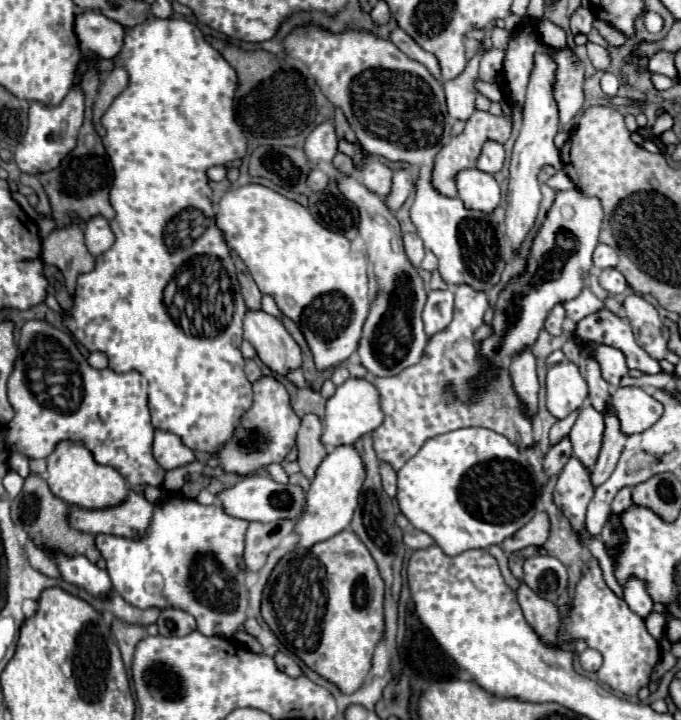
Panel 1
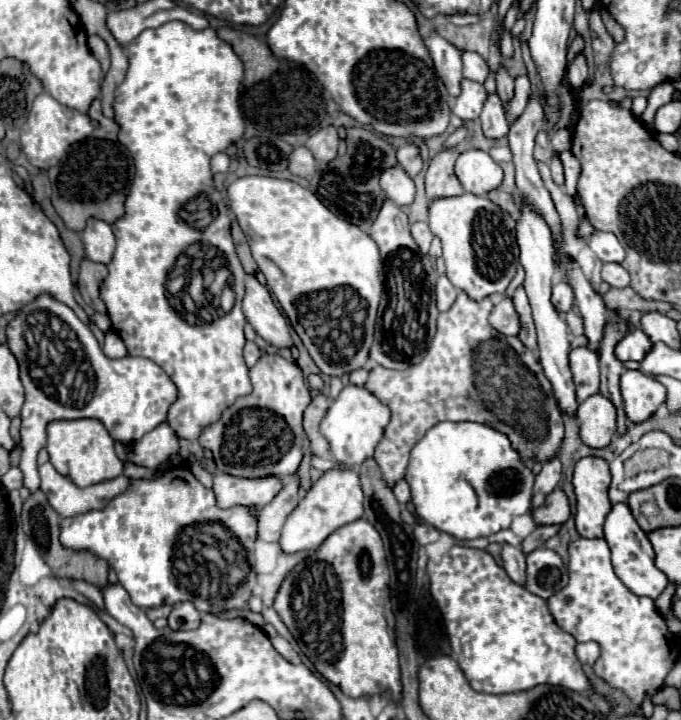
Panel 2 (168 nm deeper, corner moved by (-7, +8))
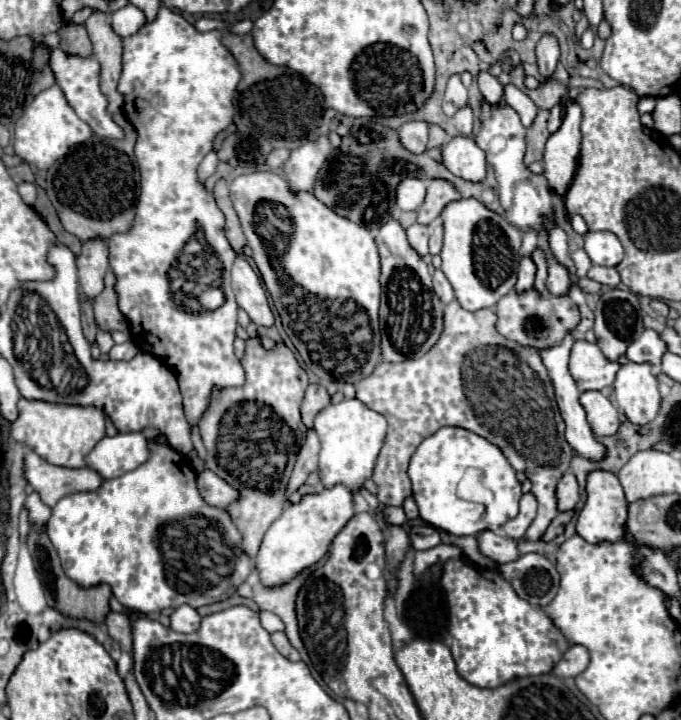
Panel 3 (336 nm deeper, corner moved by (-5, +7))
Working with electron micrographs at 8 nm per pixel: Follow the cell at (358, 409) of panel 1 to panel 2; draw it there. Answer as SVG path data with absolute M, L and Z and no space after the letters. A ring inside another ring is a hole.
M349 384L347 388L341 390L339 398L331 402L325 418L321 420L319 430L327 438L329 450L337 462L361 466L363 460L373 456L387 424L389 424L389 408L381 404L369 390Z

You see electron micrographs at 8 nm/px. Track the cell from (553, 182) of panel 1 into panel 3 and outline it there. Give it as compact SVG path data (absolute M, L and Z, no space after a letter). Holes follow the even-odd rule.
M575 99L565 101L565 115L563 123L557 133L553 133L545 147L545 179L555 195L565 195L569 183L577 169L579 157L579 143L581 143L581 107Z

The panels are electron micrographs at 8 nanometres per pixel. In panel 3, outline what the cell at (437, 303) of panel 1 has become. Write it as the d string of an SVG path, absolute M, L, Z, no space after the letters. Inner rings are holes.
M437 269L437 271L433 273L433 291L437 293L437 297L439 297L445 305L451 303L451 301L455 299L455 295L453 295L453 287L451 287L451 283L447 281L447 277L443 275L441 269Z

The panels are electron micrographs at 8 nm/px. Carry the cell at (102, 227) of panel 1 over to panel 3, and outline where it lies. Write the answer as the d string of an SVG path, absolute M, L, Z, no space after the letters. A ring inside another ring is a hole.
M87 239L77 259L81 291L93 299L103 289L103 277L109 267L109 249L105 239Z

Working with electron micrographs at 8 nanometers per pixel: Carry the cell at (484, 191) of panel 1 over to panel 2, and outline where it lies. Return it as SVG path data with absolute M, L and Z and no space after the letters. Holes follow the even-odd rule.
M477 148L463 150L457 156L455 174L463 188L477 196L495 190L503 180L503 170L499 168L499 164L487 152Z

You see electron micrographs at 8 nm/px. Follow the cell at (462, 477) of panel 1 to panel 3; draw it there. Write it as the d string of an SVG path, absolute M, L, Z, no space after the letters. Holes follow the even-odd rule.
M441 427L417 447L411 457L407 475L413 483L413 499L419 507L421 519L451 535L467 537L483 531L497 531L519 513L519 499L523 491L515 477L515 469L509 465L507 457L497 445L489 443L485 437L473 431L461 427ZM469 467L481 473L483 487L493 495L491 503L481 505L457 497L457 485Z

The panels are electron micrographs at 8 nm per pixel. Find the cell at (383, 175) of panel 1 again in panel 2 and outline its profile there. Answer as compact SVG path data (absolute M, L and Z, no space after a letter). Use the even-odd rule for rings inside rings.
M401 166L389 168L381 174L381 188L397 206L409 206L415 200L415 182L407 176L407 172L403 172Z

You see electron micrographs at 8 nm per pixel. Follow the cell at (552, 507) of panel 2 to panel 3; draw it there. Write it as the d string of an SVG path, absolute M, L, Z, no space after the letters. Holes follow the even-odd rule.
M567 471L561 477L561 481L557 483L555 497L557 497L557 509L559 511L571 511L575 507L575 503L579 501L579 485L577 485L573 473Z

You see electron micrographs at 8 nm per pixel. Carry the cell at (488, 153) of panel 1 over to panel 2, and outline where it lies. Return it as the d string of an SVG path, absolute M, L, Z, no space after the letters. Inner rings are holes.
M497 92L489 94L485 104L483 104L481 126L483 126L485 136L489 136L489 138L501 138L509 132L509 122L505 116L503 100L497 96Z

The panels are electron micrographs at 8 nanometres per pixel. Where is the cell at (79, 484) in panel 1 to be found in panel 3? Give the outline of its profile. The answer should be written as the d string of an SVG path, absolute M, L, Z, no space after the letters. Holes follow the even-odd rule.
M19 401L19 417L11 423L11 439L25 443L37 455L53 465L65 465L69 469L87 467L85 455L105 437L105 415L93 407L77 405L49 405L45 401Z

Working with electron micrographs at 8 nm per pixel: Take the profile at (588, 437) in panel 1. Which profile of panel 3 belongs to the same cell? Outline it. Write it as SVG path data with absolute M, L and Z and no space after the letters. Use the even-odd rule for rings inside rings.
M585 391L585 393L581 393L579 401L581 401L581 405L587 413L587 421L597 437L617 433L621 423L617 417L617 409L609 401L609 397L605 397L601 391Z

